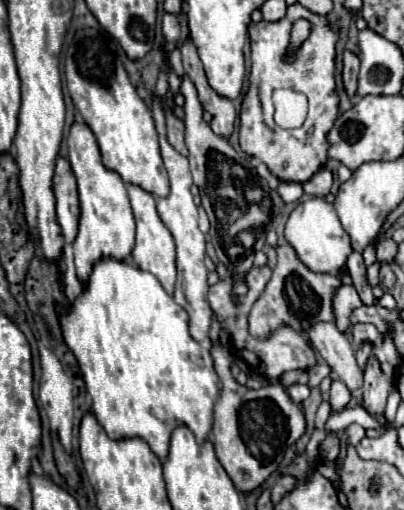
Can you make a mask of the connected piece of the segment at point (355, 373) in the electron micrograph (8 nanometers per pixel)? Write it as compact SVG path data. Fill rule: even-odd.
M317 323L303 335L315 345L315 349L329 363L335 375L349 387L351 397L355 397L357 403L361 405L363 371L355 361L355 351L351 347L351 341L333 323Z

